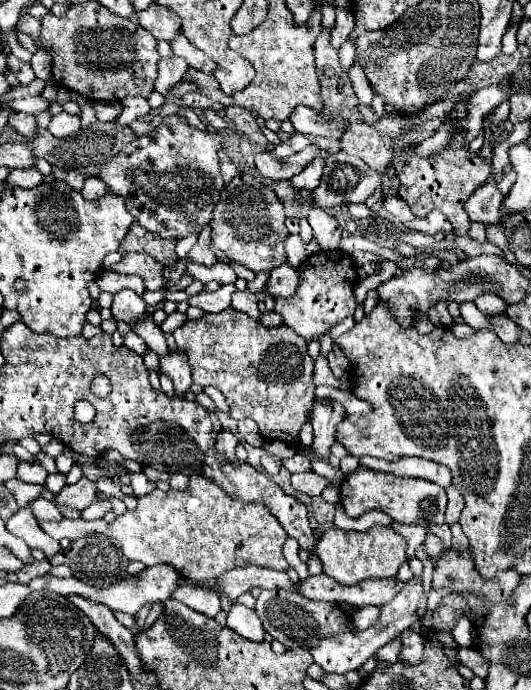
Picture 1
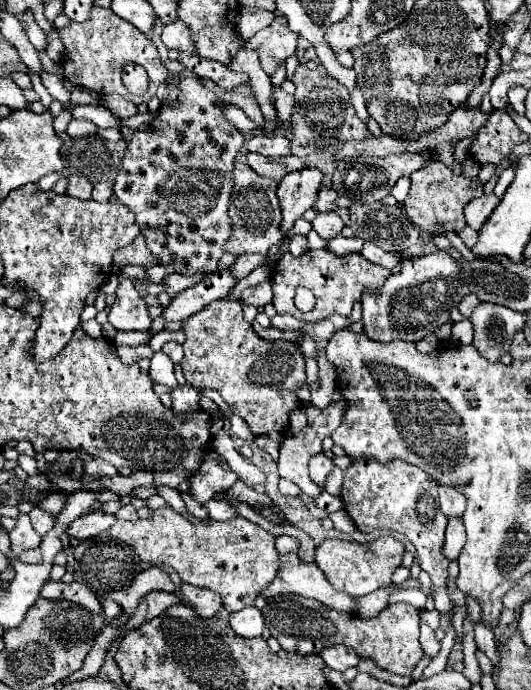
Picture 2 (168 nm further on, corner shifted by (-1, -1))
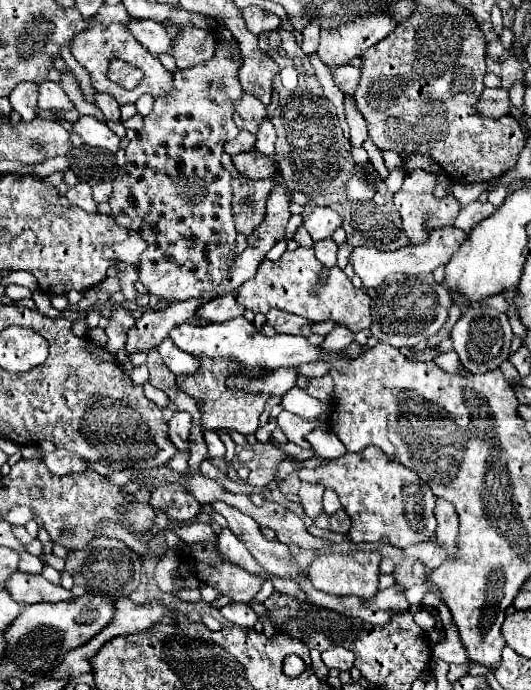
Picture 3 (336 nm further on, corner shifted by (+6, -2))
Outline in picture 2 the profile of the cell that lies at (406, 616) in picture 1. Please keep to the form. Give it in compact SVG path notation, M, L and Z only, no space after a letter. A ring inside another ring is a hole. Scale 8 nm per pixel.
M338 644L338 646L332 646L332 648L324 648L320 652L324 664L332 670L338 670L338 672L344 672L346 668L350 666L356 666L360 662L360 658L356 656L356 652L352 648L346 648L344 644Z

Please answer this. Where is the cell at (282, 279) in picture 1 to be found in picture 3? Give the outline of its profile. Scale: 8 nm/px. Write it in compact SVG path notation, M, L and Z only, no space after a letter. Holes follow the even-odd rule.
M225 293L209 303L205 303L205 307L201 307L201 311L197 311L199 317L205 317L209 321L215 321L215 323L223 323L223 321L229 321L233 317L239 317L243 315L245 307L241 307L237 303L237 295L233 293Z

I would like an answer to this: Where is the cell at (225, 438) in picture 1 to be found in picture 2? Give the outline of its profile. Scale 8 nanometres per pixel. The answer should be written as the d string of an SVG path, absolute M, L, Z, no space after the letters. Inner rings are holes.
M208 456L200 466L200 470L196 472L196 476L190 478L188 494L200 506L204 506L204 502L208 502L216 492L230 488L234 482L236 482L236 474L232 470L228 472L222 470L220 464L212 456Z

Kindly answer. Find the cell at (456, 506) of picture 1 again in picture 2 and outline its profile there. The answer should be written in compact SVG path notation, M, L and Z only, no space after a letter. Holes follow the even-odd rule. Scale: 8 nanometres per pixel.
M450 518L448 520L448 528L446 528L446 542L444 542L444 556L454 562L460 554L460 548L466 542L466 532L464 532L464 524L460 518Z

